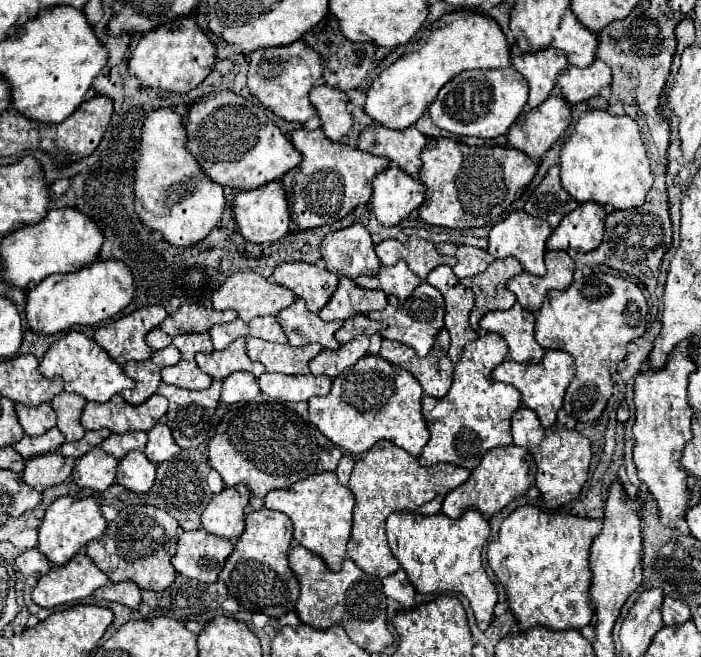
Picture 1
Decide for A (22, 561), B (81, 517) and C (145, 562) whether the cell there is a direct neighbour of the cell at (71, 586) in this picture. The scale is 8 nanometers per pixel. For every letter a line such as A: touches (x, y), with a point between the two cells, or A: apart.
A: touches (45, 573)
B: touches (64, 563)
C: touches (98, 567)

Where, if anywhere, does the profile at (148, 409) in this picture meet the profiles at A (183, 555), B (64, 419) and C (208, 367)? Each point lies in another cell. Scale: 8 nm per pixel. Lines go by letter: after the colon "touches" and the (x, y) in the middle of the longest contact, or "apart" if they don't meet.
A: apart
B: touches (80, 417)
C: apart

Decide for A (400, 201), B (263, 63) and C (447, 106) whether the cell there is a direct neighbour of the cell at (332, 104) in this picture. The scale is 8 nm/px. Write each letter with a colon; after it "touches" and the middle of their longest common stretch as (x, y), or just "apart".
A: apart
B: touches (310, 98)
C: apart

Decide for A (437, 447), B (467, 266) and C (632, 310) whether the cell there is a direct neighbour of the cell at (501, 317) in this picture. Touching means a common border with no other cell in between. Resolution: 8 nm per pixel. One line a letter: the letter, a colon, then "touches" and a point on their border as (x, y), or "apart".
A: touches (501, 338)
B: apart
C: touches (534, 334)

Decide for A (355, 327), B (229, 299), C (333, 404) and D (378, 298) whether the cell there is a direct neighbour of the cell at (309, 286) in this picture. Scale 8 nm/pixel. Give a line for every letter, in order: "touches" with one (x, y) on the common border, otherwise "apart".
A: apart
B: touches (284, 286)
C: apart
D: touches (330, 296)

